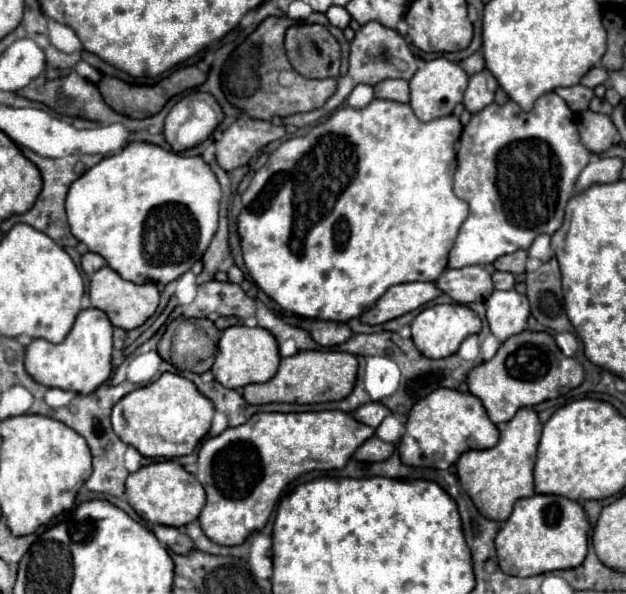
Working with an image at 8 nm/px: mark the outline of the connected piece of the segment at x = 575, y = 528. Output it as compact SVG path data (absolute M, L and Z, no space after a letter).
M545 494L521 498L495 538L499 568L509 576L521 578L575 568L587 556L587 530L589 522L579 502Z

